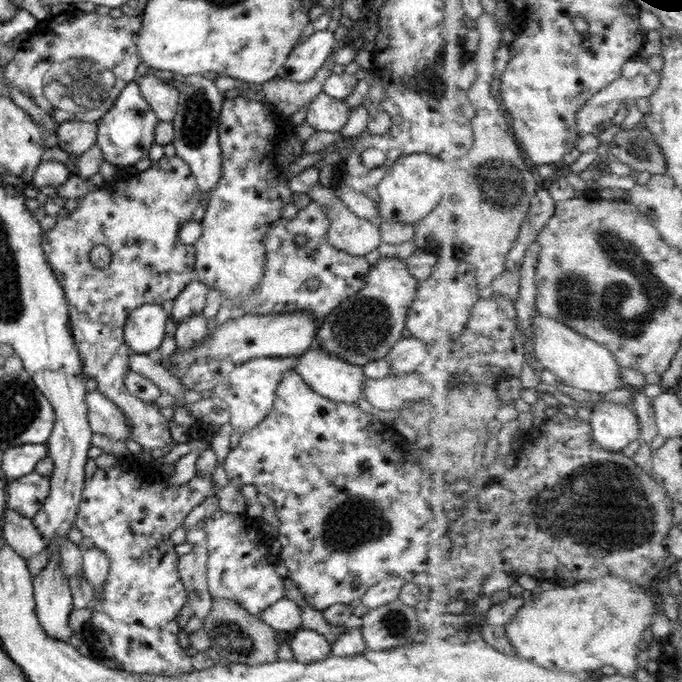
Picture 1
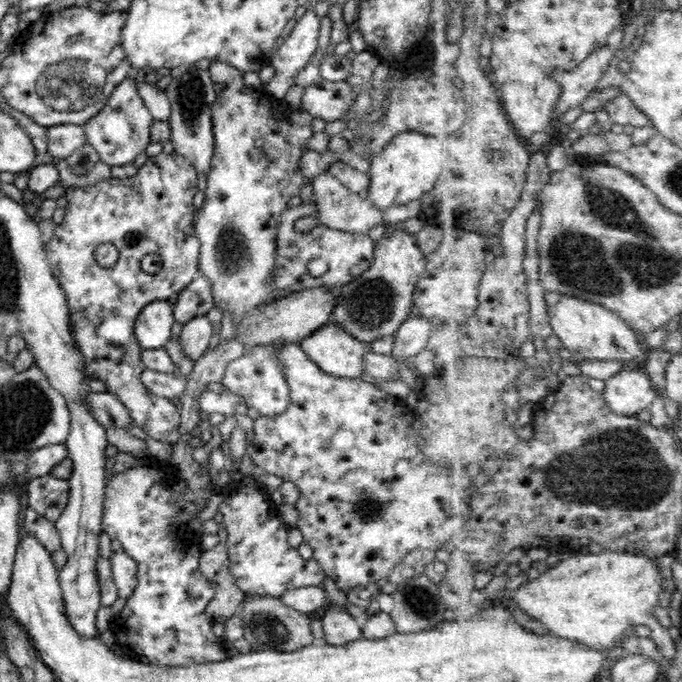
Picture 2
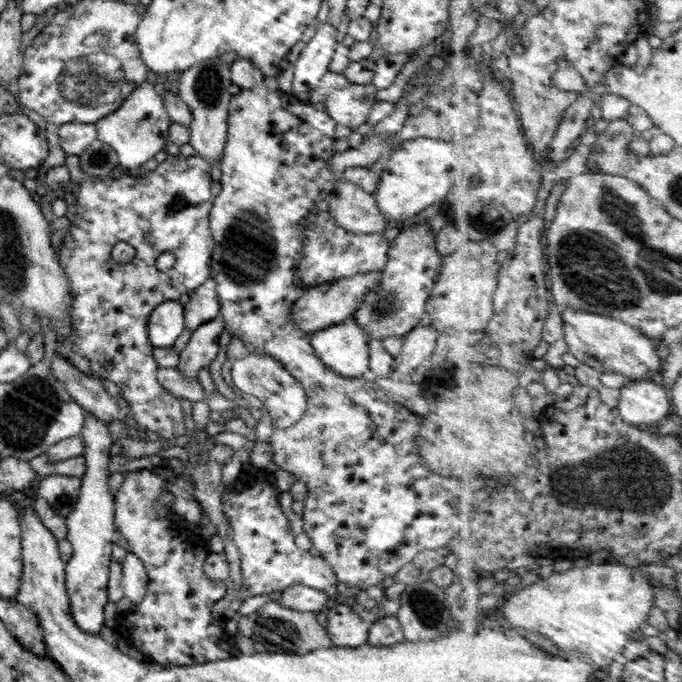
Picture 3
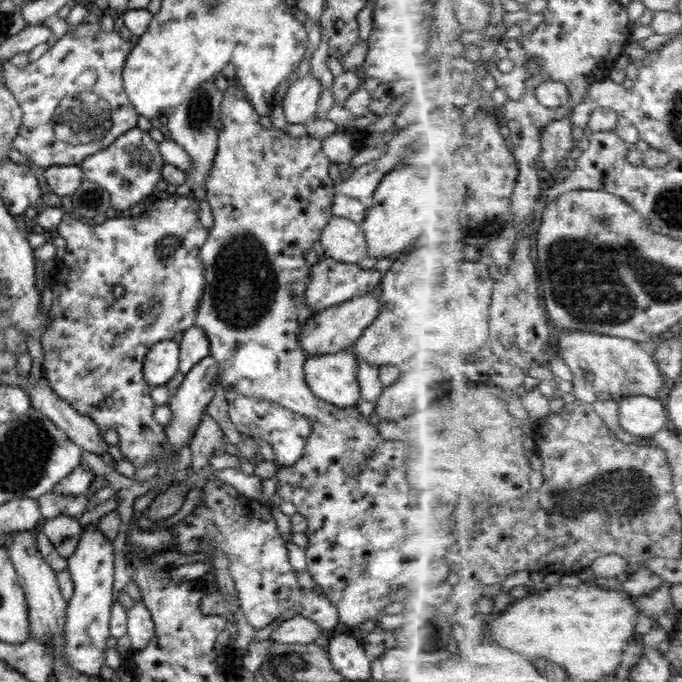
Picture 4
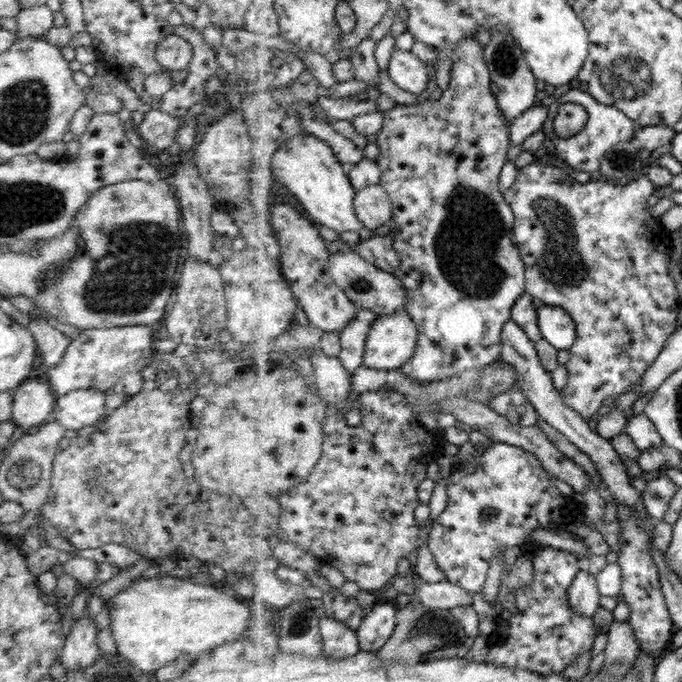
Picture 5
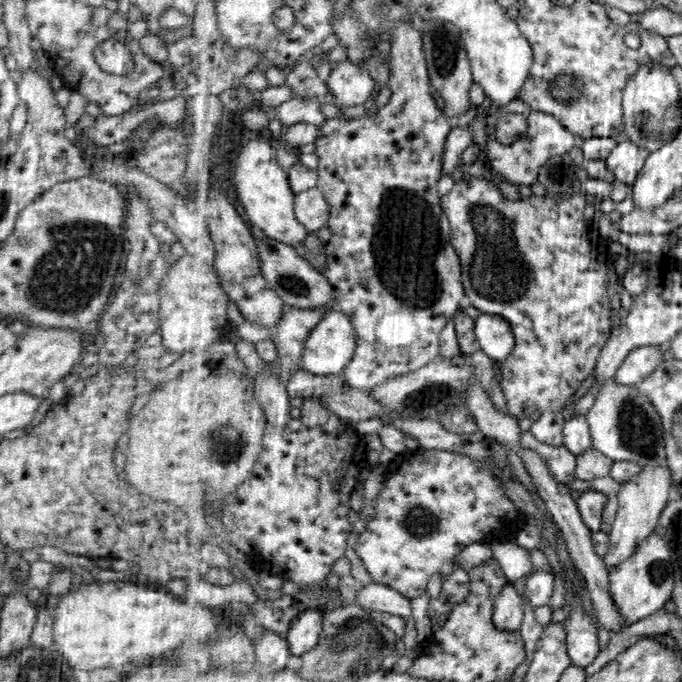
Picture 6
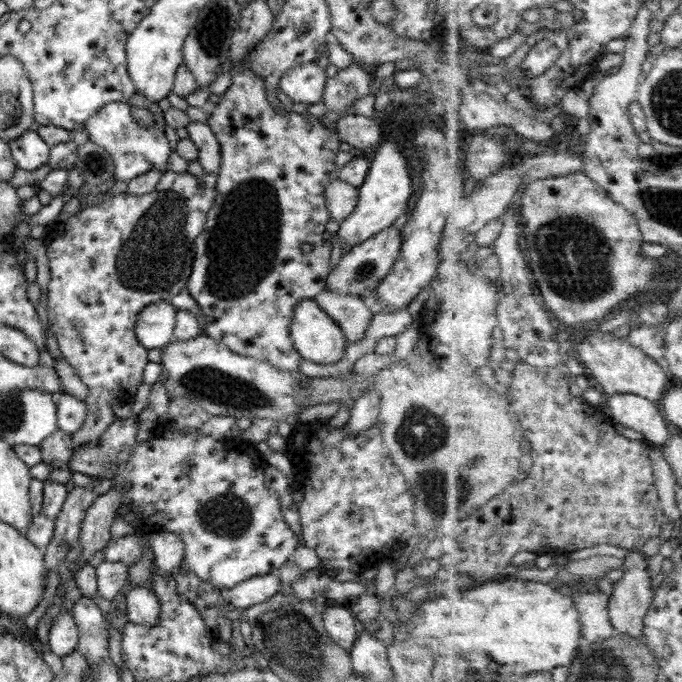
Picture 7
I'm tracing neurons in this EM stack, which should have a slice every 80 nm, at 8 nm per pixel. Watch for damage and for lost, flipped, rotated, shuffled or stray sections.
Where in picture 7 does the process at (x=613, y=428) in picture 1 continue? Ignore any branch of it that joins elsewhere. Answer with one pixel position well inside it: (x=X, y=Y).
(x=637, y=413)

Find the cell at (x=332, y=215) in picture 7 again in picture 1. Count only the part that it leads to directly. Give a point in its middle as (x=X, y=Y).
(x=355, y=236)

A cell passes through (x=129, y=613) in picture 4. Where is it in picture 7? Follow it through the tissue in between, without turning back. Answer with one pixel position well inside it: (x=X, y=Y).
(x=141, y=608)

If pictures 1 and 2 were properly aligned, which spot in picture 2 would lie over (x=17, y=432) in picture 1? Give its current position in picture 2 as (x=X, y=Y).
(x=32, y=436)

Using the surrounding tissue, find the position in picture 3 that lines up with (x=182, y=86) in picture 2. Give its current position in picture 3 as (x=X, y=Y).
(x=200, y=85)

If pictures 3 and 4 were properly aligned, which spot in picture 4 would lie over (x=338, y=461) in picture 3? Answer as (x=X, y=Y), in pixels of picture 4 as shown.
(x=336, y=494)

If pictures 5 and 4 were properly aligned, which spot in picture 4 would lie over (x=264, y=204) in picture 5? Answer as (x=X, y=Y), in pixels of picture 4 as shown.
(x=446, y=219)

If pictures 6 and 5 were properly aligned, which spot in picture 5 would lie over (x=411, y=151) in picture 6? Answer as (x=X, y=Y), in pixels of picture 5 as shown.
(x=471, y=144)

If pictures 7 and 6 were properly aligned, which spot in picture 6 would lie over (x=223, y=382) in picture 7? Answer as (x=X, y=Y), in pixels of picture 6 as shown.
(x=425, y=391)

